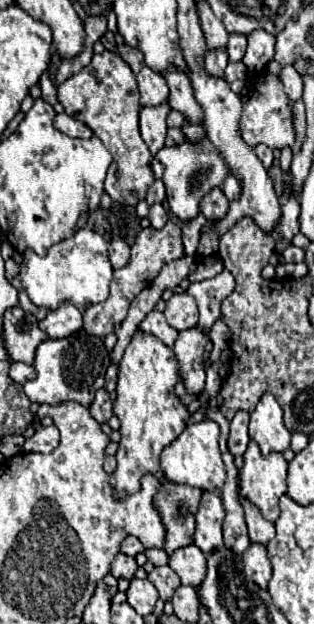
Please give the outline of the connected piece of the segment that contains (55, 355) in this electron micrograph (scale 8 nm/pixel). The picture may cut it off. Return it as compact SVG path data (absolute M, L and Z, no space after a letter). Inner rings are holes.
M79 330L61 340L43 340L37 348L33 366L37 370L37 378L25 382L25 394L31 402L59 404L65 400L75 400L81 406L89 406L93 402L93 394L105 386L105 372L111 366L111 360L103 338Z

